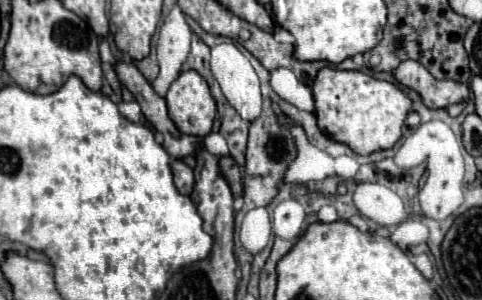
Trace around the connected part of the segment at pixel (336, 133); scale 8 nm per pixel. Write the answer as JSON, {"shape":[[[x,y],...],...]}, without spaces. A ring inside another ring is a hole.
{"shape":[[[330,66],[320,68],[312,82],[312,96],[314,96],[314,114],[318,120],[318,128],[336,142],[348,144],[356,154],[370,154],[376,150],[392,148],[400,140],[406,128],[404,120],[408,112],[412,112],[412,102],[400,88],[396,88],[392,82],[376,80],[358,70],[334,70]]]}

